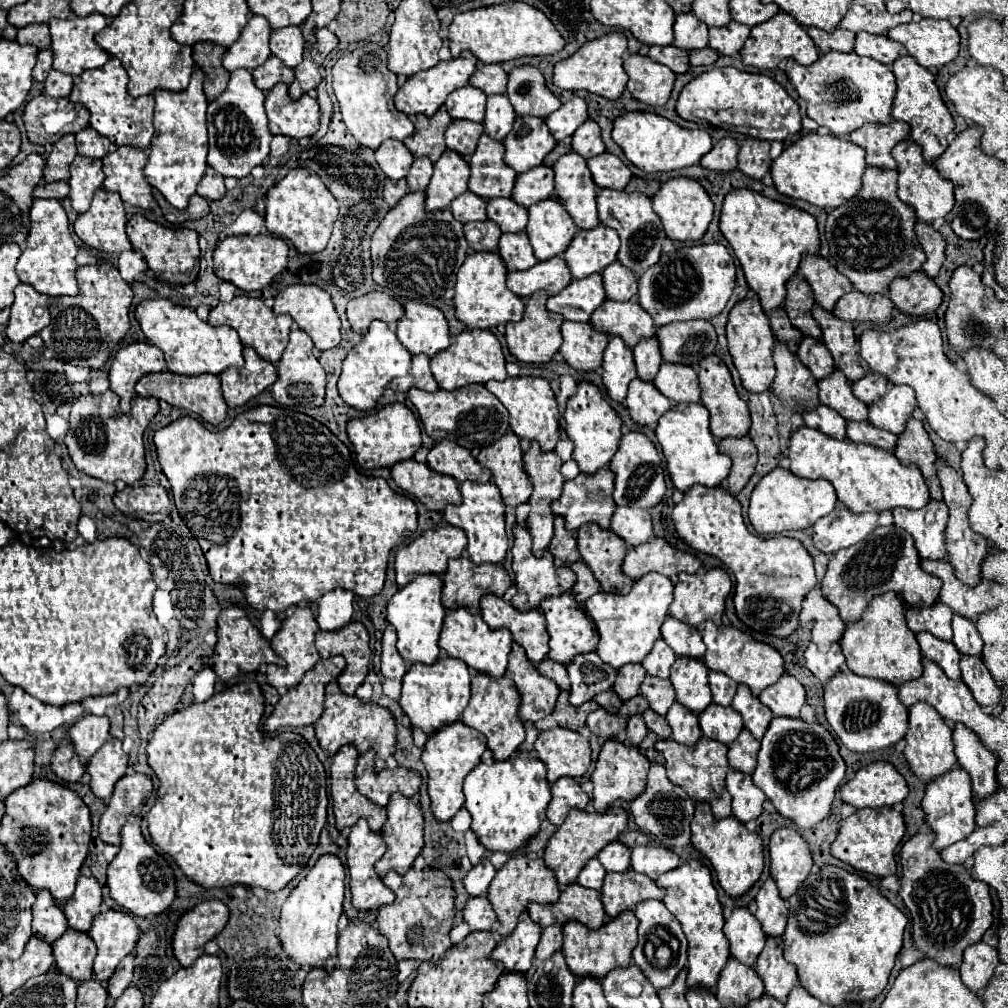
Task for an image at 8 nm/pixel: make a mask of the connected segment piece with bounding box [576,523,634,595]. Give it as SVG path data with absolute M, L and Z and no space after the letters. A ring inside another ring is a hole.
M588 523L576 531L576 543L582 561L594 573L602 591L626 595L632 589L634 581L622 575L620 569L628 549L618 535L602 531L596 523Z

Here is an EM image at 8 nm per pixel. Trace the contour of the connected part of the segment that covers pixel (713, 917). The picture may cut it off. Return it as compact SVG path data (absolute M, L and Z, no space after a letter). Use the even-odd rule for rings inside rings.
M694 859L660 875L656 885L666 891L664 905L680 921L682 931L688 939L688 987L702 987L702 989L716 987L718 975L724 969L730 951L726 937L722 933L724 917L722 917L722 907L718 903L718 891L712 885L710 871Z

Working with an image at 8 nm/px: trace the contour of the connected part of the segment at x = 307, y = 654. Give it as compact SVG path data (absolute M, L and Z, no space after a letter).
M294 607L292 613L284 619L284 627L282 631L278 631L278 635L274 635L272 639L272 649L276 651L276 655L280 655L284 661L286 661L286 667L276 667L276 665L268 665L266 669L266 679L272 687L286 687L286 689L292 689L300 683L302 675L306 671L310 671L316 663L318 663L318 651L314 647L314 635L318 631L318 625L316 625L316 619L312 615L312 609L308 607Z

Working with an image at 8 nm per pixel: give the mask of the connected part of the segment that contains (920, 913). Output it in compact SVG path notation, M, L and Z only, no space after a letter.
M932 831L918 833L900 849L902 887L900 899L912 917L912 941L926 957L946 967L960 967L966 947L978 943L992 925L990 889L982 881L974 881L964 865L948 865L932 849Z

